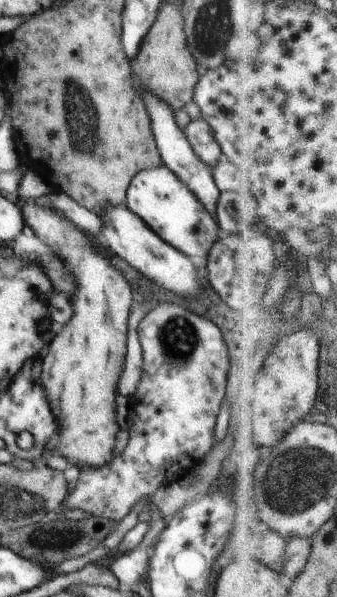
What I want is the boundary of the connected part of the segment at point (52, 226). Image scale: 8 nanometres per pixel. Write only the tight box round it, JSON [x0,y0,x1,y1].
[22,203,133,470]

